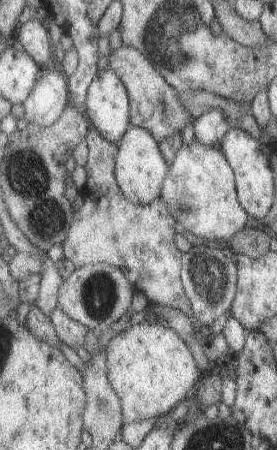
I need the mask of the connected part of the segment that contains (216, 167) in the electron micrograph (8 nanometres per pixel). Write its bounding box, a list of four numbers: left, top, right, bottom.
[163,139,252,243]

